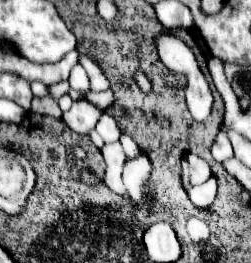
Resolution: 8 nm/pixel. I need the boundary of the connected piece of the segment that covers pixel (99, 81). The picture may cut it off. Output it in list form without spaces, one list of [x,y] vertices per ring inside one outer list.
[[[81,56],[81,64],[83,64],[83,68],[85,68],[87,74],[89,74],[91,90],[93,90],[93,92],[101,92],[101,90],[107,90],[107,88],[109,88],[109,80],[105,78],[105,74],[101,72],[101,68],[99,68],[89,56]]]

